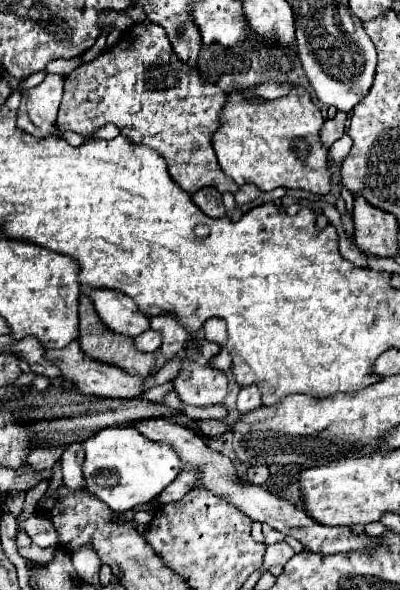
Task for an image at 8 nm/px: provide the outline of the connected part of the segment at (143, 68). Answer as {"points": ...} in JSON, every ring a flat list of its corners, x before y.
{"points":[[145,21,133,25,123,35,119,45,107,49,105,53,101,53,101,57,77,67,65,77,65,95,59,107,57,125,63,131,75,131,79,135,91,137,91,133,101,125,115,123,121,135,129,141,159,151,167,161,173,181,189,195,207,185,217,187,219,191,237,193,239,187,235,183,229,183,229,177,221,171,213,151,213,133,217,125,221,125,221,105,225,105,225,97,225,91,205,81,197,69,191,69,173,53,163,27]]}

